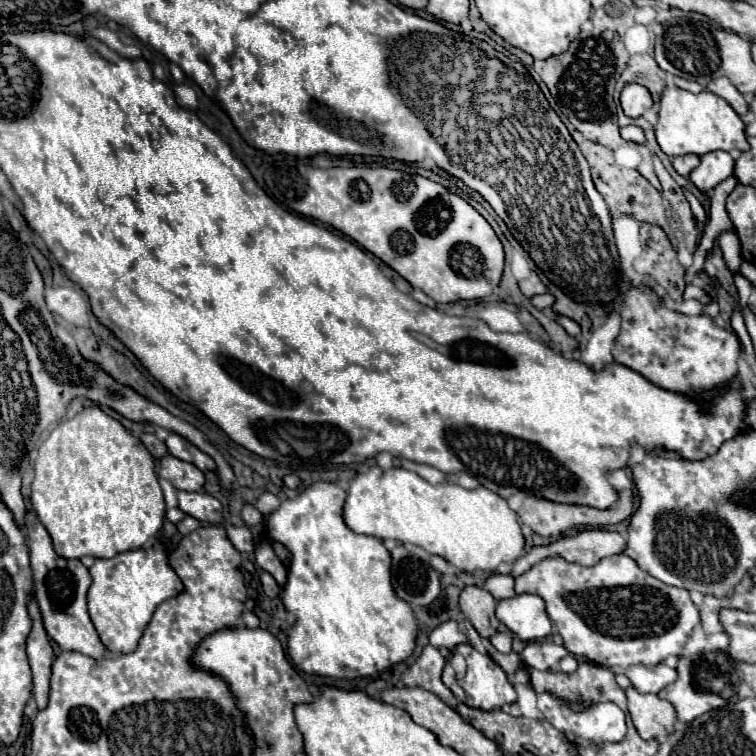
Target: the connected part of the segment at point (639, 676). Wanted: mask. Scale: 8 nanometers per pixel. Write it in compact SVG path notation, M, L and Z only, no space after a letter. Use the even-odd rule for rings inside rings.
M666 663L660 665L630 665L624 675L640 693L658 693L662 687L676 681L676 671Z

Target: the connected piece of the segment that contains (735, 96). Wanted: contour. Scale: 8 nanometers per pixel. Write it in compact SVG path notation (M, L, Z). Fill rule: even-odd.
M728 77L712 79L712 81L706 85L706 89L712 91L712 93L716 93L716 95L720 95L722 99L726 99L736 113L746 113L746 111L748 111L748 105L746 105L744 95L730 83Z

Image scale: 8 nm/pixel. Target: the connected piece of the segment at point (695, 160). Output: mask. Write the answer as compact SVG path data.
M680 155L680 157L672 159L672 165L682 177L688 177L690 171L700 165L700 157L698 155Z

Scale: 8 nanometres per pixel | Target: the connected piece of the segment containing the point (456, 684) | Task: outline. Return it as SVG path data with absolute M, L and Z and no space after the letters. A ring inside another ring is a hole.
M458 645L456 647L456 653L464 655L466 657L466 663L468 663L468 673L462 681L456 679L454 675L454 669L452 665L448 663L444 667L444 675L442 675L442 681L444 685L468 707L474 707L474 709L482 709L482 711L494 711L494 709L500 709L502 705L510 705L516 701L516 691L514 687L508 683L506 679L506 673L502 671L502 667L498 663L494 663L488 655L482 655L480 651L476 651L472 645Z

